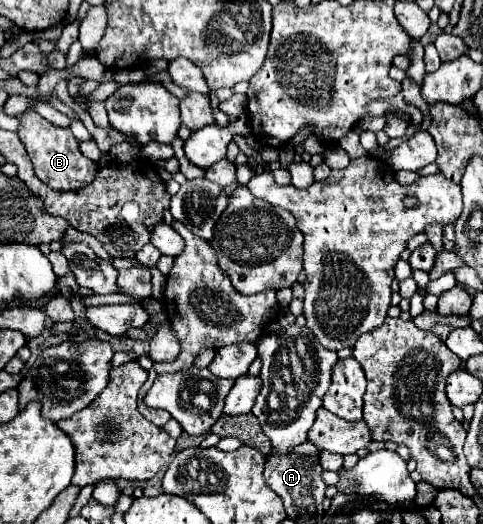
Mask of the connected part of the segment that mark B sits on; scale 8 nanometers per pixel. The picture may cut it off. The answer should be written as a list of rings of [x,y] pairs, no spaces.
[[[26,110],[24,114],[18,116],[18,120],[20,120],[18,136],[24,142],[28,156],[34,164],[34,172],[42,182],[50,184],[54,190],[76,190],[94,180],[98,172],[98,164],[80,152],[78,148],[80,142],[74,138],[70,128],[54,126],[52,122],[42,118],[36,110]]]

